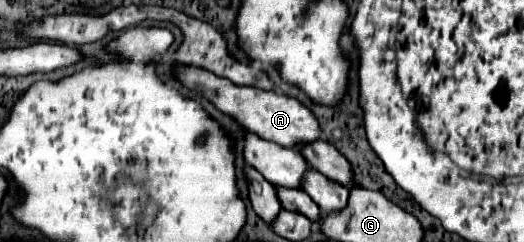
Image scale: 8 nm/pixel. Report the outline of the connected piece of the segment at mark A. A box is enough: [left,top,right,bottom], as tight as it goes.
[177,66,321,148]

